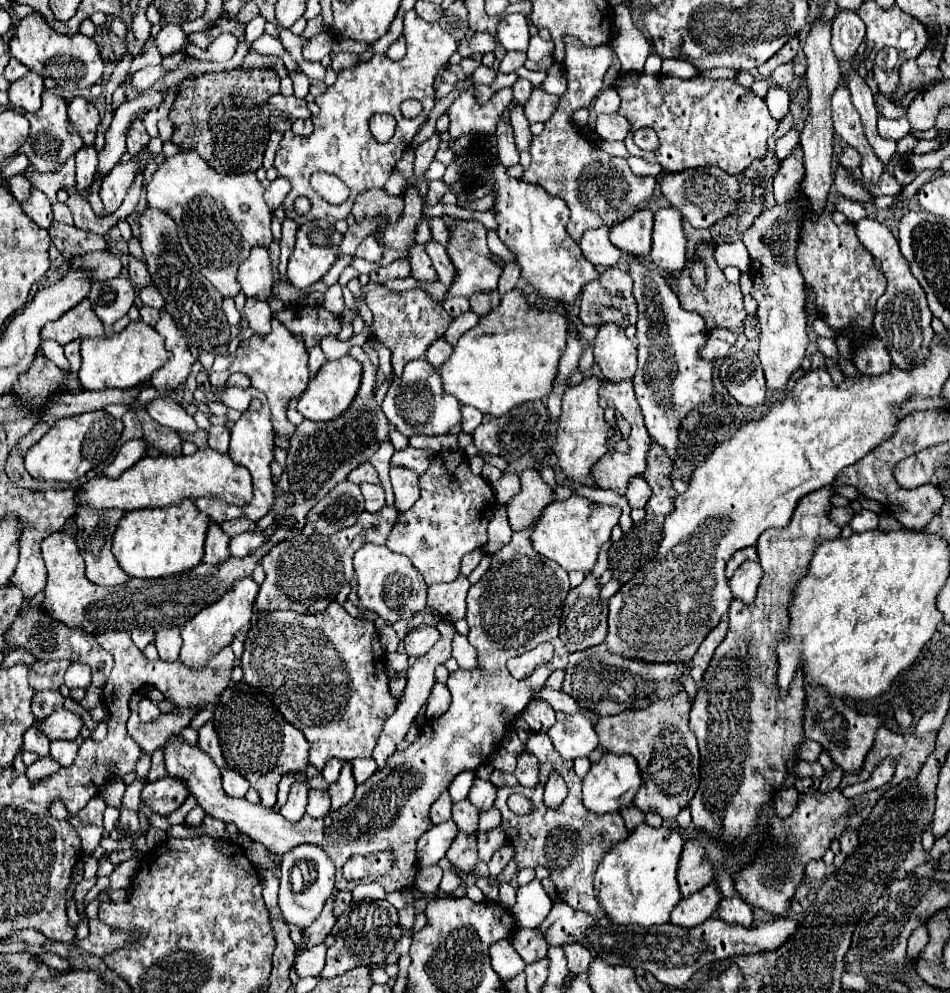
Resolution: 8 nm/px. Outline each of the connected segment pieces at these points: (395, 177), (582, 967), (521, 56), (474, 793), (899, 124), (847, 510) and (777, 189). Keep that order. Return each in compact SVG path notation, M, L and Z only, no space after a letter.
M394 170L392 176L388 178L388 182L384 184L384 188L386 188L386 192L388 192L390 196L402 196L404 190L406 190L406 186L408 186L408 184L404 182L404 178L400 176L398 170Z
M564 944L562 946L564 954L566 954L566 960L568 960L568 970L572 974L582 974L582 972L588 972L590 968L590 962L592 962L592 956L590 952L582 946L582 944Z
M506 52L506 56L500 62L500 72L514 72L516 68L524 66L526 60L526 52Z
M474 778L472 788L468 792L468 800L478 808L478 810L490 810L496 798L496 788L488 780Z
M878 118L878 134L886 140L892 140L892 142L898 142L900 138L904 138L910 130L910 122L908 118L900 118L900 120L888 120L888 118Z
M844 506L844 508L832 508L828 510L828 518L838 524L838 526L846 526L854 516L854 510L850 506Z
M798 144L792 154L780 164L780 170L774 176L774 198L776 202L784 202L786 198L796 198L800 190L800 182L804 176L802 166L802 146Z

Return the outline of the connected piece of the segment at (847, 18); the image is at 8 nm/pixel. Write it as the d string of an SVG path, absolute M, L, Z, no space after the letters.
M848 10L838 12L836 18L832 20L832 48L838 56L838 60L842 62L844 72L848 72L852 68L850 60L866 36L864 28L866 26L860 20L860 16L854 12L848 12Z

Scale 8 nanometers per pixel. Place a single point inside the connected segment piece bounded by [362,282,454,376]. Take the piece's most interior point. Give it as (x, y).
(406, 323)

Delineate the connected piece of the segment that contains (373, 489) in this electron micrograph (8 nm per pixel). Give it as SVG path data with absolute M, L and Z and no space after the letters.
M360 484L360 490L362 490L362 496L366 500L366 506L364 506L366 512L374 514L374 512L382 510L382 506L384 506L384 488L382 486Z

